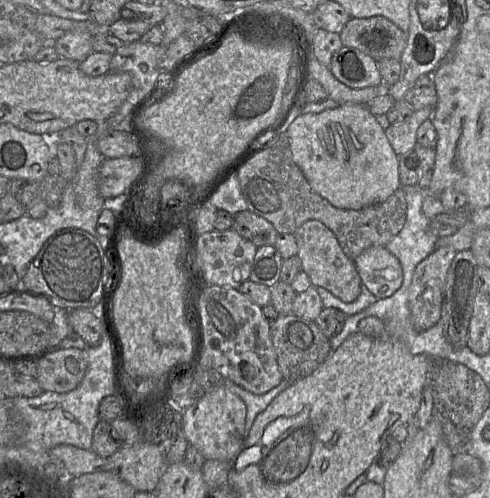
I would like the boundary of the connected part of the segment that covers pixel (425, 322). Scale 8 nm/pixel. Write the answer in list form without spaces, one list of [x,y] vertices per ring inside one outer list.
[[[452,247],[435,248],[416,266],[408,288],[408,308],[417,331],[439,321],[447,273],[456,253]]]

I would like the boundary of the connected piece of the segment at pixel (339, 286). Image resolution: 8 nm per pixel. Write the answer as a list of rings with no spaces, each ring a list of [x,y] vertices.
[[[308,220],[296,230],[294,236],[302,271],[308,275],[312,286],[323,287],[344,302],[354,301],[360,294],[362,281],[354,260],[346,256],[334,233],[322,222]]]

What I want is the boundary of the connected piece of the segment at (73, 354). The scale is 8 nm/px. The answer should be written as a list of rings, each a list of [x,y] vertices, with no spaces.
[[[58,348],[45,353],[36,362],[36,379],[43,391],[58,393],[75,389],[82,381],[88,364],[86,351],[78,348]]]

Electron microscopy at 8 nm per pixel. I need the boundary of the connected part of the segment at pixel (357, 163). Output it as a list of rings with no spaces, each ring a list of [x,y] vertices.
[[[362,104],[298,115],[286,134],[294,163],[312,190],[338,209],[361,210],[386,201],[401,187],[398,155],[376,117]]]

